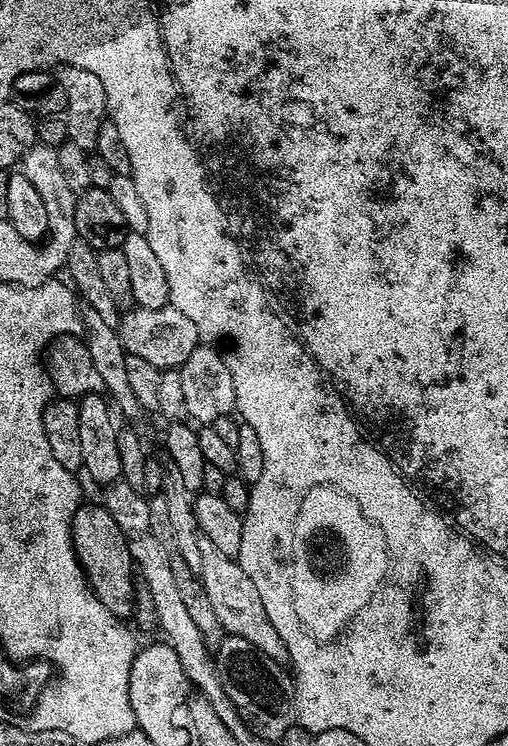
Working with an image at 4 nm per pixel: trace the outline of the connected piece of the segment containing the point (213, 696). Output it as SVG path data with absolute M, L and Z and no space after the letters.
M136 534L128 541L128 549L132 555L132 563L138 569L139 579L150 586L150 595L154 598L154 607L158 610L159 631L165 632L167 643L178 654L178 662L182 662L182 670L192 679L193 685L209 700L216 702L223 697L224 691L220 678L216 675L216 665L210 659L210 649L202 634L190 618L181 594L174 583L171 562L173 557L164 549L164 544L153 534Z

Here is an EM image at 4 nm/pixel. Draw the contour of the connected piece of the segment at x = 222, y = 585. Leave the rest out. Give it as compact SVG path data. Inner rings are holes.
M223 556L219 562L216 570L217 578L205 579L203 583L207 597L210 598L210 604L225 633L238 638L246 638L246 642L262 650L262 654L266 654L270 659L283 661L288 651L278 636L278 630L274 630L270 618L266 618L266 610L262 606L262 598L258 598L258 589L254 586L254 582L250 582L242 566L233 557Z

